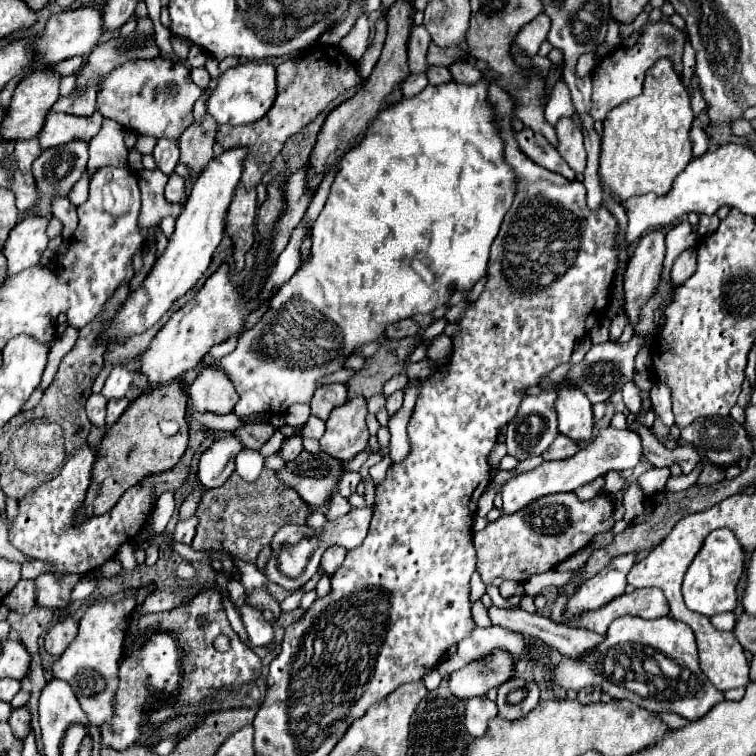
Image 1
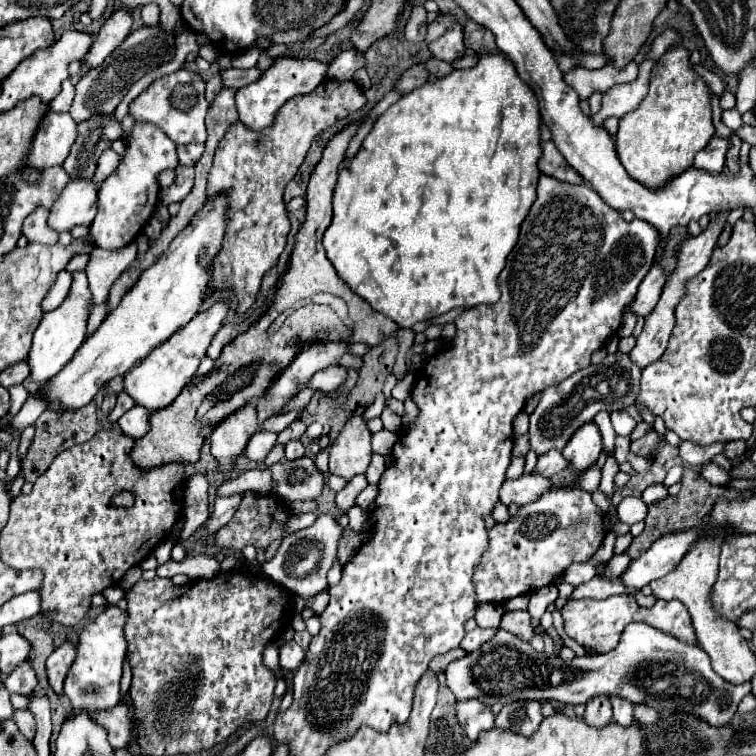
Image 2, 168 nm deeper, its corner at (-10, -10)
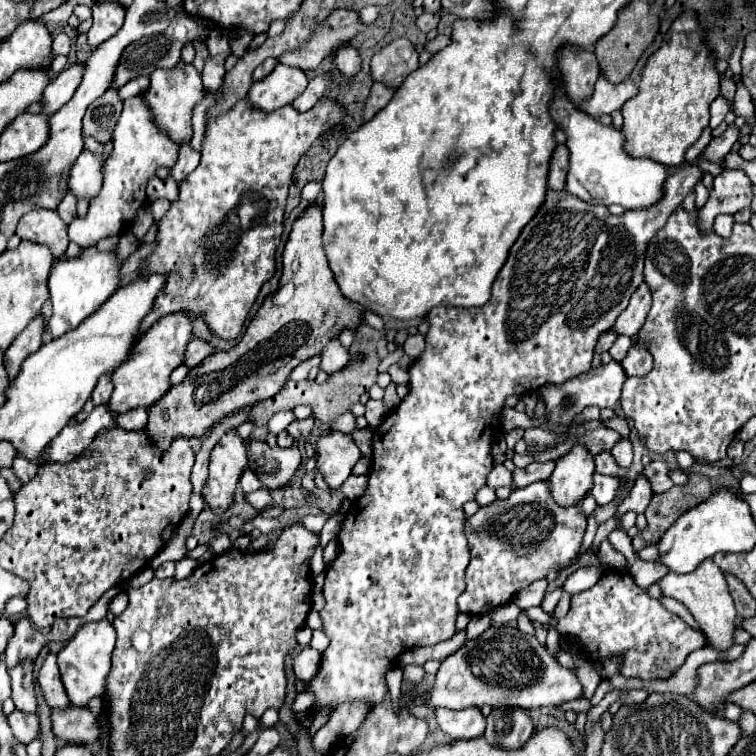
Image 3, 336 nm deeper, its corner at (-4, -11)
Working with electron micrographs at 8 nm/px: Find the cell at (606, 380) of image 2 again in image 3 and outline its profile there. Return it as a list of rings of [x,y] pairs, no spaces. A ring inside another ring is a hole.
[[[611,361],[607,365],[599,365],[597,369],[587,371],[585,375],[579,375],[577,379],[569,379],[563,385],[549,385],[541,389],[541,395],[545,397],[547,403],[547,415],[549,415],[549,427],[557,429],[559,425],[571,425],[573,417],[577,413],[583,411],[583,407],[589,405],[597,405],[597,407],[613,407],[619,397],[621,397],[621,389],[625,383],[625,371],[617,361]]]

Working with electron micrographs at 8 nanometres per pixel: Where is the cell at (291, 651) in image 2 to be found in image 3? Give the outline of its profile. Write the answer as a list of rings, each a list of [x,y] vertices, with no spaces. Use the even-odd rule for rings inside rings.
[[[305,647],[293,659],[293,671],[305,683],[309,683],[309,679],[313,679],[313,675],[317,675],[317,667],[321,667],[321,651],[315,651],[311,647]]]

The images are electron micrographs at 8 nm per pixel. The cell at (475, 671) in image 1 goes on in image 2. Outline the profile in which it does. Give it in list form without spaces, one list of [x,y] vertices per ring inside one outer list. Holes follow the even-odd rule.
[[[629,624],[617,648],[609,654],[573,658],[569,664],[557,656],[537,654],[531,644],[497,630],[477,652],[455,660],[445,670],[447,686],[457,700],[479,698],[483,704],[507,704],[517,700],[557,700],[563,704],[585,704],[593,696],[619,696],[631,704],[647,704],[659,712],[685,712],[707,720],[711,726],[727,726],[751,684],[733,686],[711,668],[709,654],[699,644],[689,646],[673,634],[663,634],[647,624]]]

